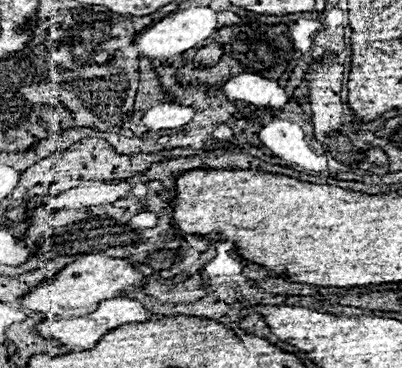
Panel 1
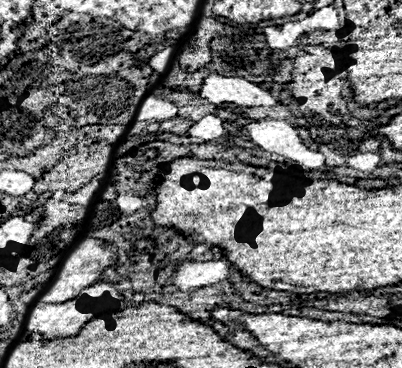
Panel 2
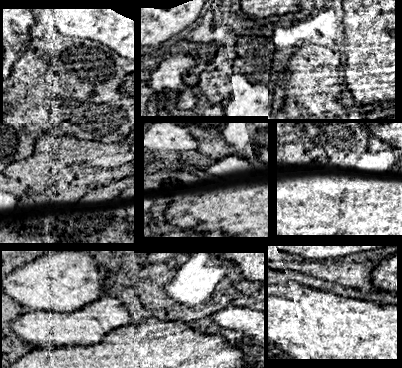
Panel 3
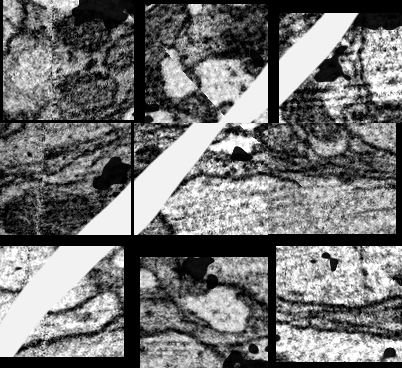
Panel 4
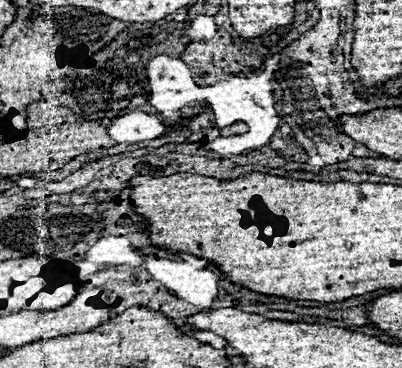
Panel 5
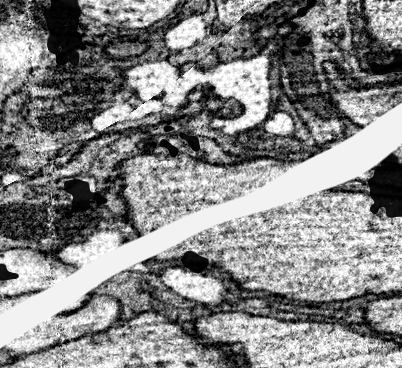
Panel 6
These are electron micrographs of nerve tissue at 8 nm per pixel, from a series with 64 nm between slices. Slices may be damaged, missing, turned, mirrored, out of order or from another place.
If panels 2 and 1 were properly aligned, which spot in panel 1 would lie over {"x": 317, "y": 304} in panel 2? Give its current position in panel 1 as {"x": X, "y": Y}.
{"x": 323, "y": 297}

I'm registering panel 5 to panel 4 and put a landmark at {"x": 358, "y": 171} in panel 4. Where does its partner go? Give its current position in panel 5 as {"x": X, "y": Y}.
{"x": 368, "y": 179}

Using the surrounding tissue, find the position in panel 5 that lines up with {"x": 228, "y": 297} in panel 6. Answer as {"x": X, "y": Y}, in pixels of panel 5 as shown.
{"x": 215, "y": 294}

